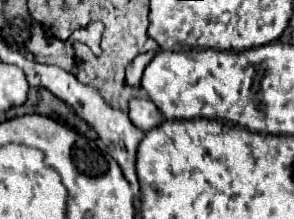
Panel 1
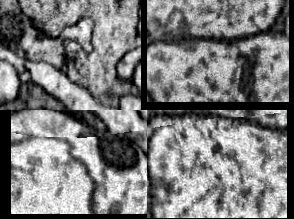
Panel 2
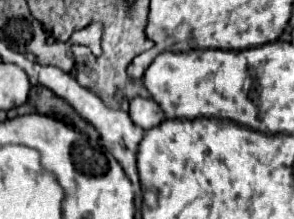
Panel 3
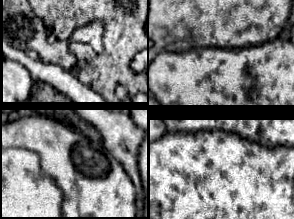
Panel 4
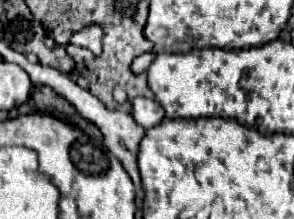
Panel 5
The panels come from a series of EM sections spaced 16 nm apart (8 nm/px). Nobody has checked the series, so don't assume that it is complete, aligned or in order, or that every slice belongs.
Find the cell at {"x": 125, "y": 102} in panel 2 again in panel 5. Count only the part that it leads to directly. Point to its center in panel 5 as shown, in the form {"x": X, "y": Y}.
{"x": 148, "y": 112}

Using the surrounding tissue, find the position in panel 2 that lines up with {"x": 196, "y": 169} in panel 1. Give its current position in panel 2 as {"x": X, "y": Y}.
{"x": 206, "y": 164}

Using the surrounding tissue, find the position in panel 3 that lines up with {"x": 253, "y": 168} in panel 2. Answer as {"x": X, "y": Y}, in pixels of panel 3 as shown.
{"x": 243, "y": 172}

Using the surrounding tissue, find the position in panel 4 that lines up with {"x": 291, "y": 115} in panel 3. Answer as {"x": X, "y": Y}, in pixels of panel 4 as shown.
{"x": 292, "y": 128}

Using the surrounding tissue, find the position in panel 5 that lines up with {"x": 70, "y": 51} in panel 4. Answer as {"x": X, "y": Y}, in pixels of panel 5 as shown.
{"x": 69, "y": 54}

